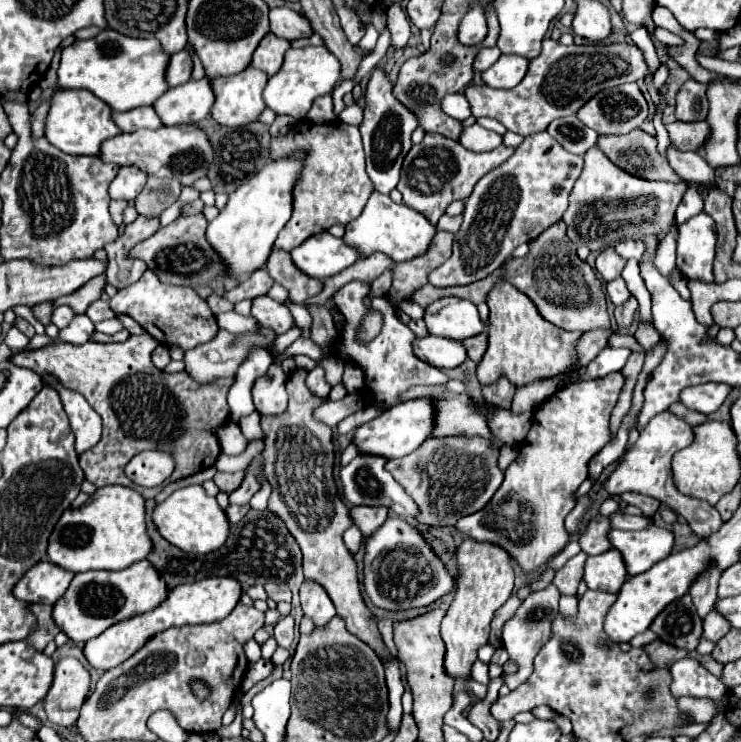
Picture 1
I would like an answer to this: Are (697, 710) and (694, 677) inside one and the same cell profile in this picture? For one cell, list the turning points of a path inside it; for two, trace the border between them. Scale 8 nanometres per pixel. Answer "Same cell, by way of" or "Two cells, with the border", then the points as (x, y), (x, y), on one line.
Two cells, with the border (678, 698), (684, 696), (693, 696), (698, 697), (699, 699), (706, 698), (708, 700), (714, 700), (715, 703), (719, 704)

